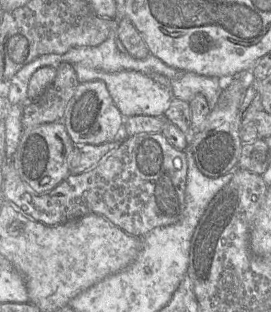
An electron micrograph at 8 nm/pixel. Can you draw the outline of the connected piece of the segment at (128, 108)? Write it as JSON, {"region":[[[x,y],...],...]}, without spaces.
{"region":[[[71,64],[76,72],[78,81],[80,83],[101,80],[107,89],[124,118],[134,115],[150,115],[157,117],[164,117],[164,112],[170,105],[173,98],[172,90],[155,82],[149,74],[145,74],[134,70],[122,70],[118,72],[105,72],[94,69],[81,64]]]}

